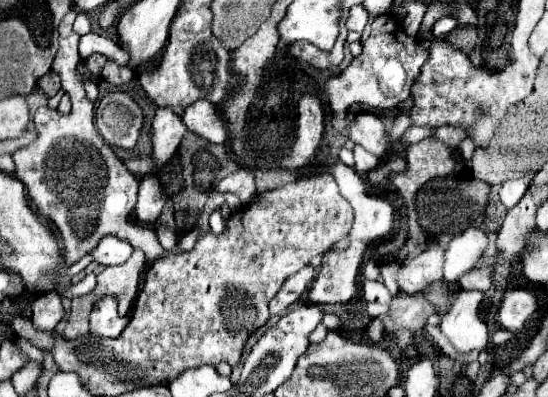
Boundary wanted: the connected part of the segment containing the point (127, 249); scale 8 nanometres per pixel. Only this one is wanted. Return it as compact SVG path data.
M110 235L100 241L100 245L92 251L92 255L102 265L122 265L130 259L132 251L134 247L126 239L118 239Z

